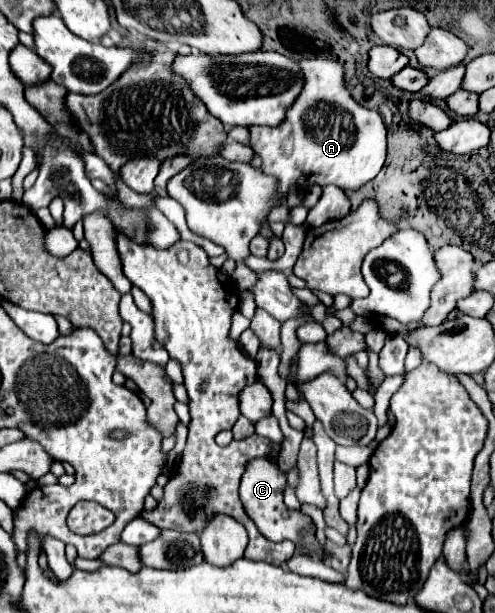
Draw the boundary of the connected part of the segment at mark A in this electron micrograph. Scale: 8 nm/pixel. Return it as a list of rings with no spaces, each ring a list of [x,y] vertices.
[[[300,59],[302,71],[302,91],[296,101],[290,105],[284,121],[278,127],[248,127],[250,131],[250,149],[262,157],[262,173],[268,173],[278,179],[278,205],[286,205],[288,191],[306,183],[304,189],[312,185],[336,185],[340,189],[360,189],[366,185],[384,165],[386,159],[386,125],[378,111],[358,105],[344,85],[342,65],[332,59]]]

